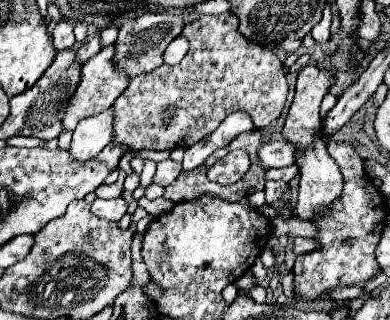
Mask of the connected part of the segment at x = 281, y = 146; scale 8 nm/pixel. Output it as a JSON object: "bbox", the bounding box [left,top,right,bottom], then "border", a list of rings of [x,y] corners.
{"bbox":[260,141,296,167],"border":[[[268,141],[260,147],[260,163],[264,167],[288,167],[296,163],[296,145],[290,141]]]}

